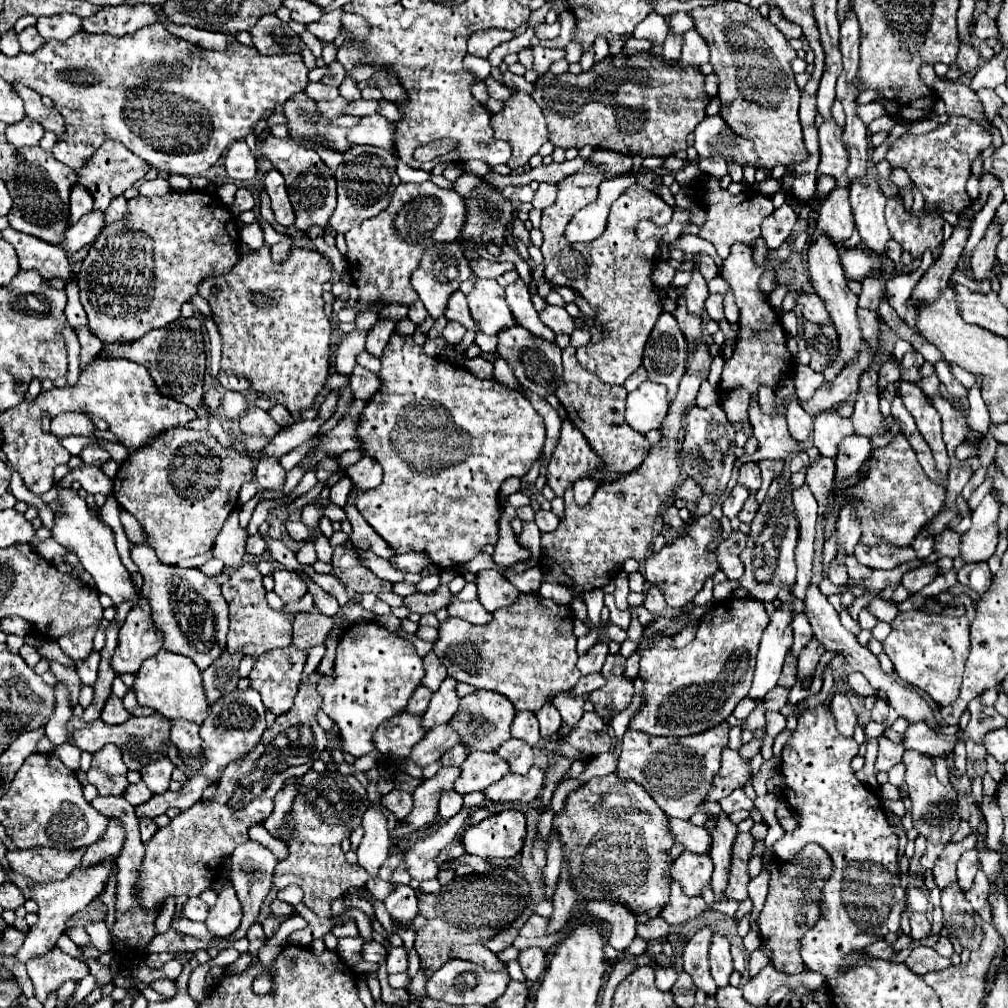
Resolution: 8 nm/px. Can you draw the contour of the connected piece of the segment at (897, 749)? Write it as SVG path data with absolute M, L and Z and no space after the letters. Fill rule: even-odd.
M879 737L879 757L875 763L875 771L889 771L895 763L903 759L905 747L889 741L887 737Z

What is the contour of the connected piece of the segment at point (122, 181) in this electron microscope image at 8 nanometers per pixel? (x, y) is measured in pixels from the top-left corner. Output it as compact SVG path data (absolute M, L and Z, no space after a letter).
M103 143L95 151L95 157L81 171L77 171L79 173L77 183L87 185L87 189L91 189L91 193L95 197L95 209L105 211L113 197L123 195L123 191L129 189L135 181L143 179L149 169L151 167L141 157L135 157L135 153L131 153L123 143Z

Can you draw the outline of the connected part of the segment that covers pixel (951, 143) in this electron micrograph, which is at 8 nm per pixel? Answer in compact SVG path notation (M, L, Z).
M949 119L947 123L939 123L933 131L923 135L905 133L899 137L887 151L887 161L897 167L905 169L913 179L915 187L925 197L925 213L931 215L935 211L951 211L961 213L971 203L967 195L967 181L971 177L971 163L979 157L983 149L991 145L993 137L987 129L983 129L973 119Z

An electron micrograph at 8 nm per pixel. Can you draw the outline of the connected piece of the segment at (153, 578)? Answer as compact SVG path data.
M133 545L131 559L143 575L141 593L151 601L151 617L155 629L163 635L163 649L189 657L201 671L205 671L225 651L229 613L227 601L219 593L219 585L227 579L227 575L209 577L199 569L165 565L157 559L157 553L147 545Z

